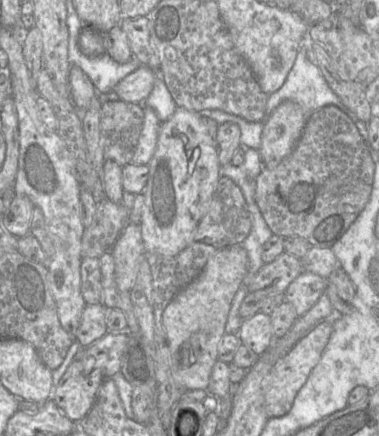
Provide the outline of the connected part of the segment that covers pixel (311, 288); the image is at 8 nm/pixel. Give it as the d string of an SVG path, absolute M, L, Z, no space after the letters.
M303 271L285 290L285 301L291 303L300 317L309 311L325 292L327 279Z

